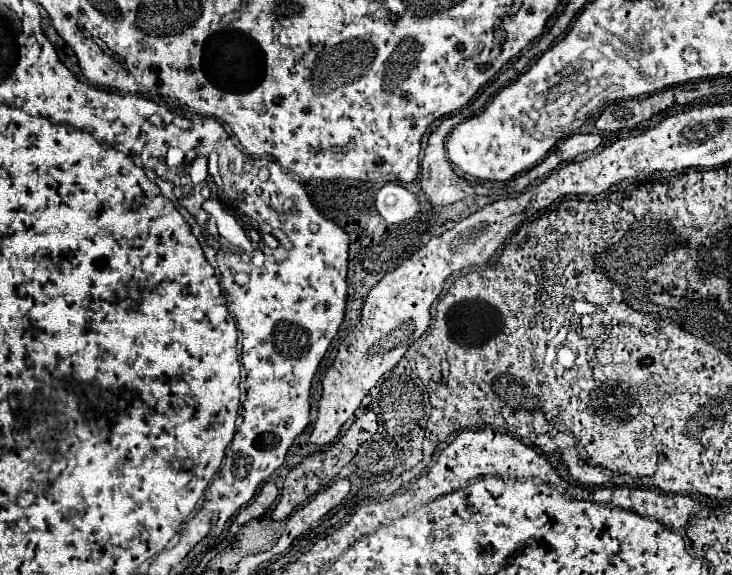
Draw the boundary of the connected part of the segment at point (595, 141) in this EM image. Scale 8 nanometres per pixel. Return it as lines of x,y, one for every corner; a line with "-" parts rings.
573,134
573,136
565,138
559,146
555,146
551,150
551,154
533,170
535,170
537,178
545,176
549,170
557,168
561,162
577,160
577,156
593,152
599,144
601,144
601,136
599,134

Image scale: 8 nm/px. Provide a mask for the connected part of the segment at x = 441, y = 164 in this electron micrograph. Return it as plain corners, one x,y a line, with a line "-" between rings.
463,112
453,114
451,118
445,118
431,134
425,148
425,156
421,160
421,188
431,204
435,206
449,206
457,200
463,200
465,196
473,194
473,186
459,178
445,152
445,136
453,130
455,124
463,120

